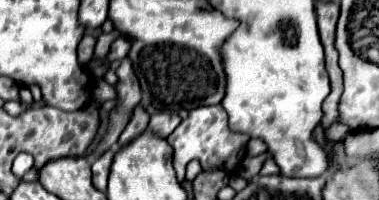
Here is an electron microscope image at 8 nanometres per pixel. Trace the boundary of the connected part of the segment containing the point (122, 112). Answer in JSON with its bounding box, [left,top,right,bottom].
[94,59,140,155]

